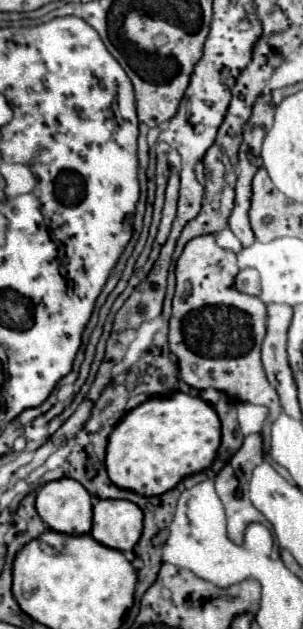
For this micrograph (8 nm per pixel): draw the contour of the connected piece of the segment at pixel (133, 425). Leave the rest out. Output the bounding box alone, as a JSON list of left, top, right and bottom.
[106,392,220,496]

